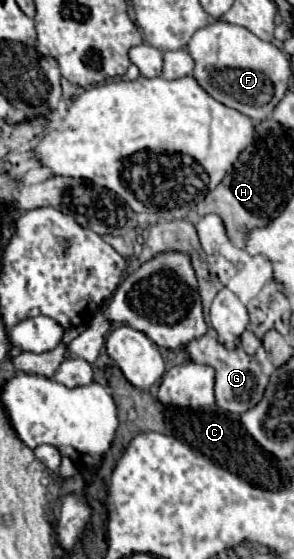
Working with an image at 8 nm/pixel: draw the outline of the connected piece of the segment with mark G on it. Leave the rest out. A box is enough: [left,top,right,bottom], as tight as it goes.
[186,329,268,413]

